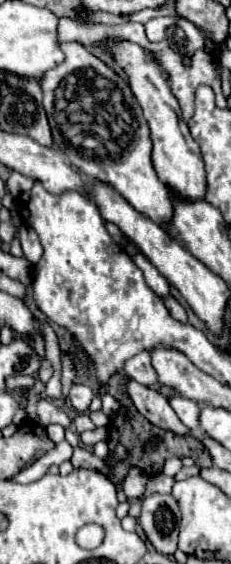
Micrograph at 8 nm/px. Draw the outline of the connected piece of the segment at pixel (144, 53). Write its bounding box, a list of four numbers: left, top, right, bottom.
[99,38,207,198]

